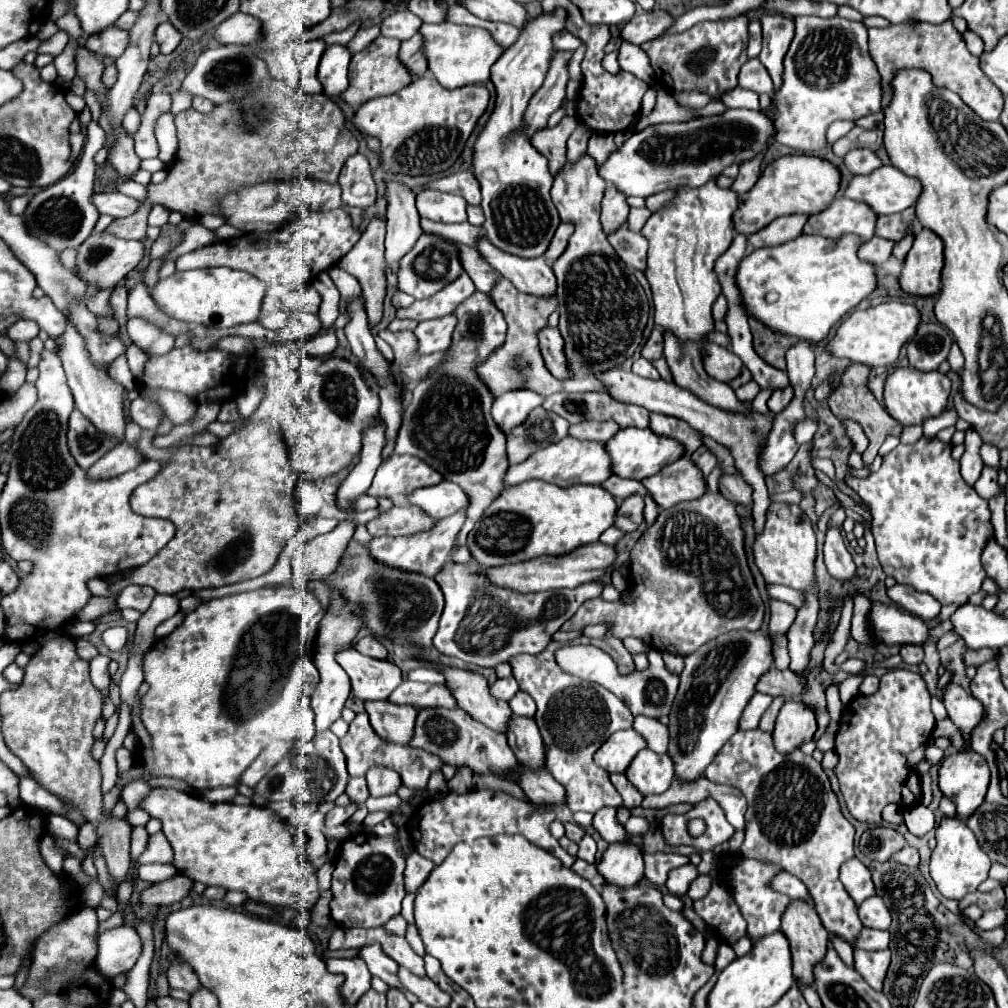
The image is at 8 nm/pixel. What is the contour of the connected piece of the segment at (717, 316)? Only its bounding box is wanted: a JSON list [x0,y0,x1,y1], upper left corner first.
[712,294,728,322]

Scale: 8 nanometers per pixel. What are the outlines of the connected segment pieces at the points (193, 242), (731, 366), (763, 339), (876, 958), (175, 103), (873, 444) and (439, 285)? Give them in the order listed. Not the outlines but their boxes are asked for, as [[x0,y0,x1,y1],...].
[[162,224,218,262],[702,344,744,382],[750,318,798,370],[854,948,892,990],[170,89,193,116],[828,364,902,466],[398,232,464,300]]

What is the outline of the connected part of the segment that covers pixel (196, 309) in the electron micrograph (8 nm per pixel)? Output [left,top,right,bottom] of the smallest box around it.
[152,268,266,328]

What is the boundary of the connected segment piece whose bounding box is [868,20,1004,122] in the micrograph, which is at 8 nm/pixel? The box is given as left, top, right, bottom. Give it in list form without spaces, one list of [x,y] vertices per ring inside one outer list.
[[[946,20],[944,24],[918,22],[918,24],[892,24],[888,28],[868,28],[868,36],[870,36],[870,54],[882,76],[882,106],[886,106],[888,98],[892,98],[892,78],[896,76],[896,70],[920,68],[928,70],[934,86],[956,92],[962,98],[962,102],[966,102],[980,118],[990,122],[1000,118],[1000,110],[1004,108],[1000,90],[996,90],[996,86],[988,82],[988,76],[978,66],[978,58],[966,50],[960,32],[952,26],[950,20]]]

